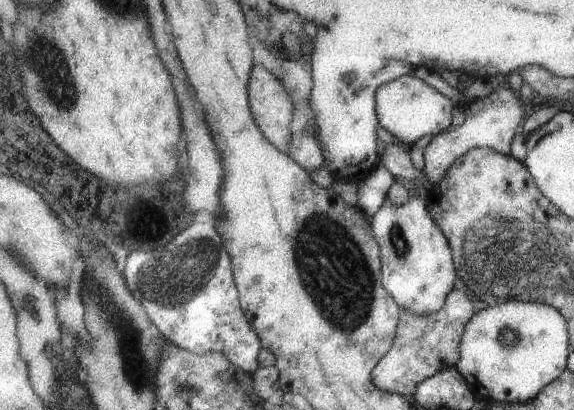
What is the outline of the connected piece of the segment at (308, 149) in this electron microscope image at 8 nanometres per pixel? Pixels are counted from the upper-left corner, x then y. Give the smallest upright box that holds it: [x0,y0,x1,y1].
[289,129,326,171]

